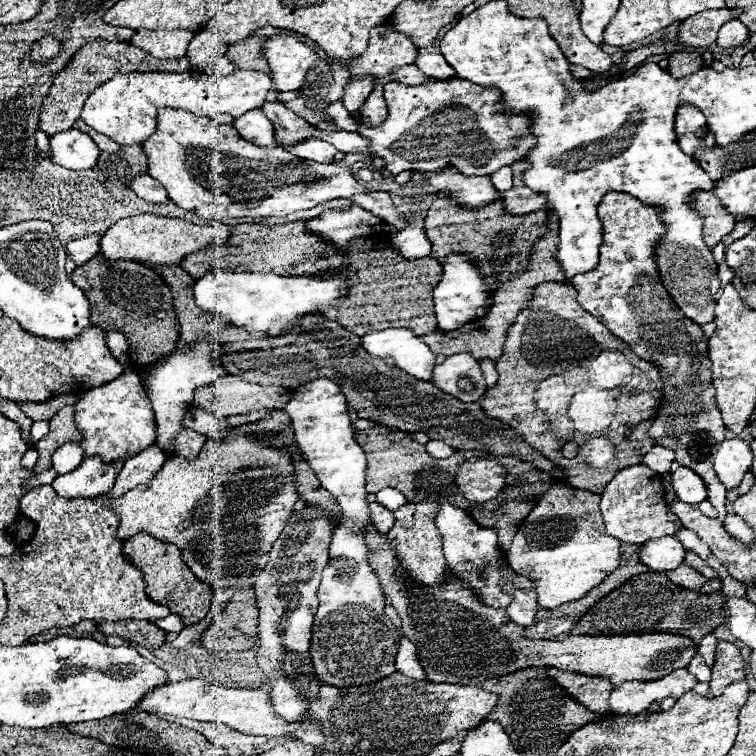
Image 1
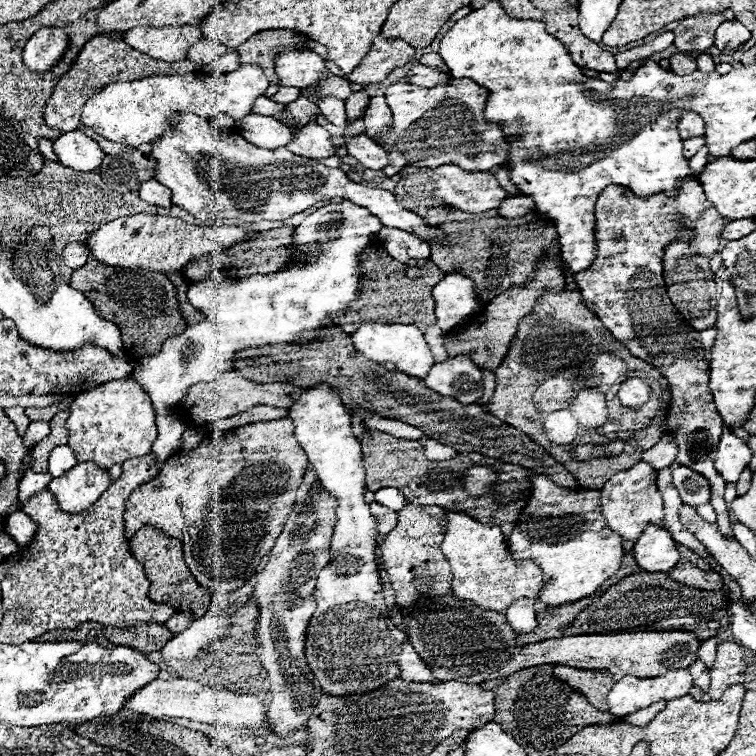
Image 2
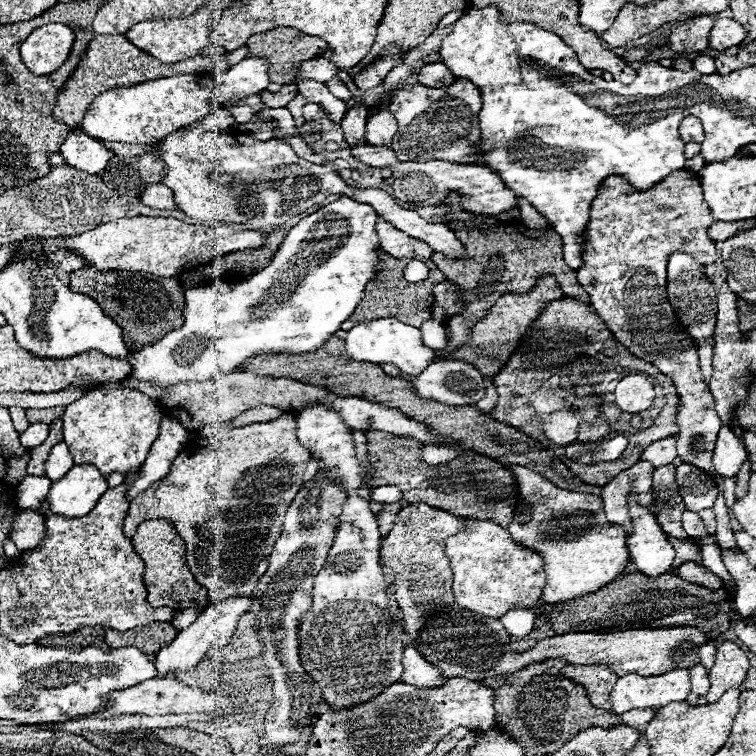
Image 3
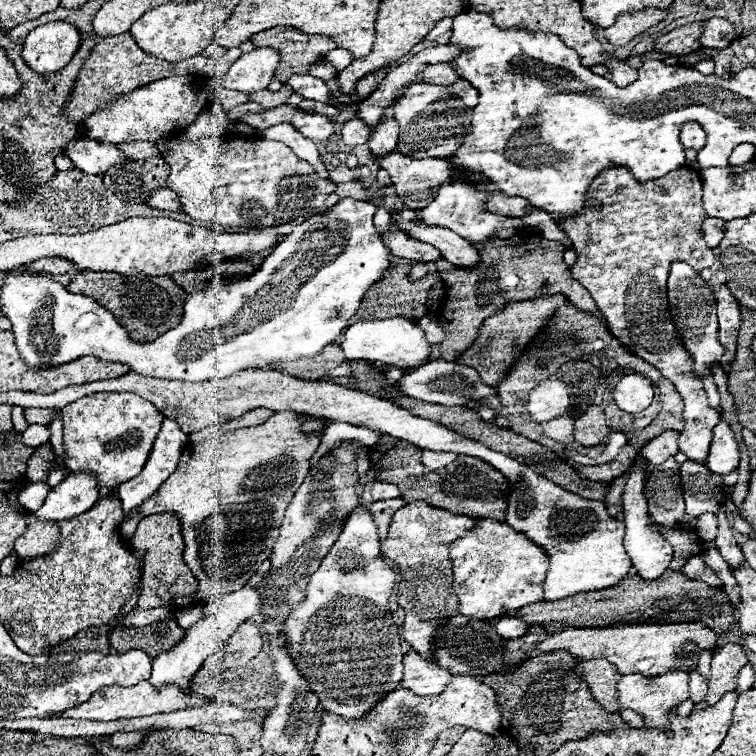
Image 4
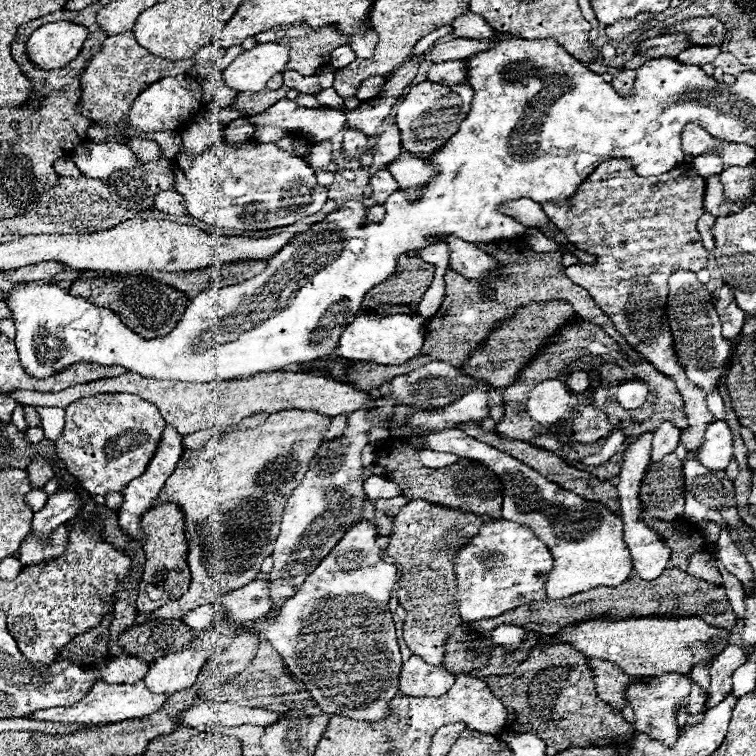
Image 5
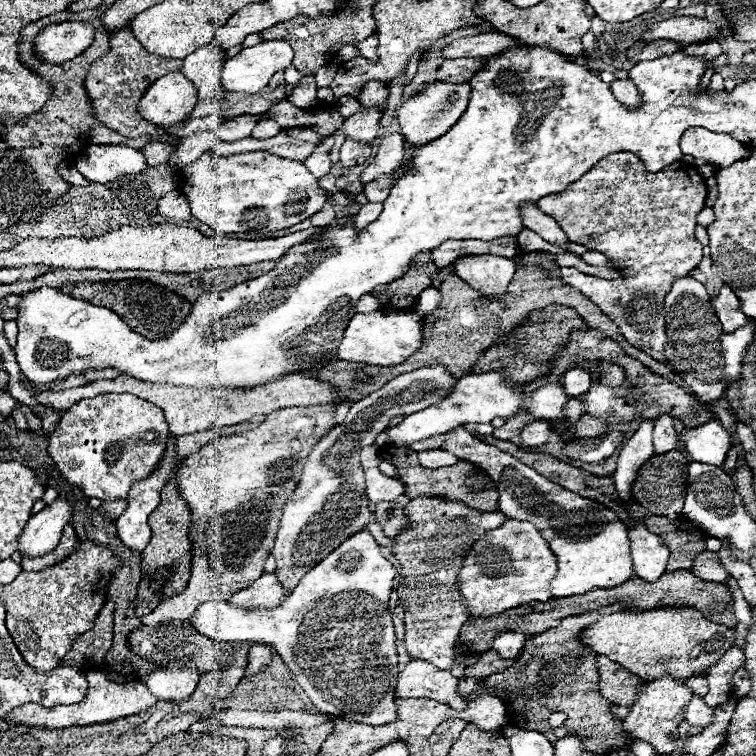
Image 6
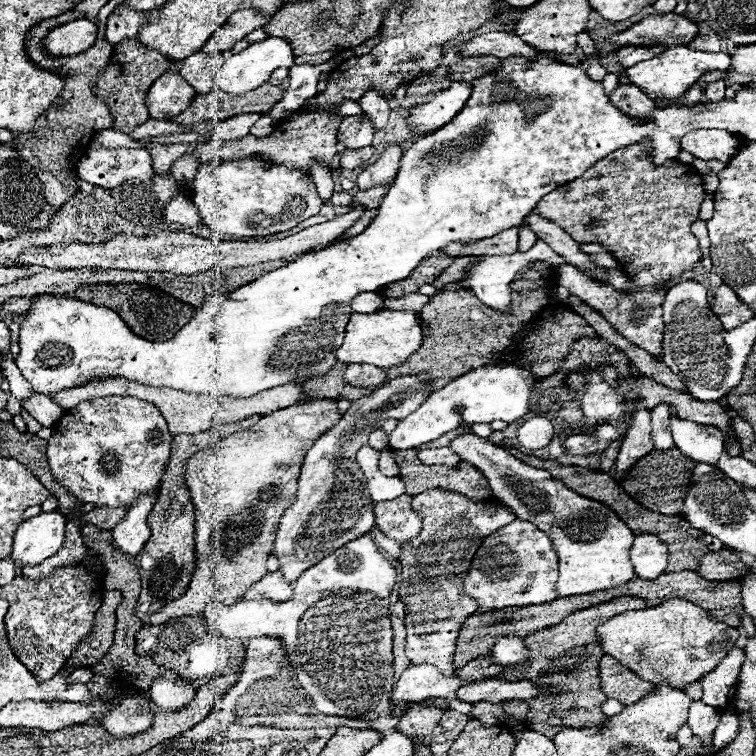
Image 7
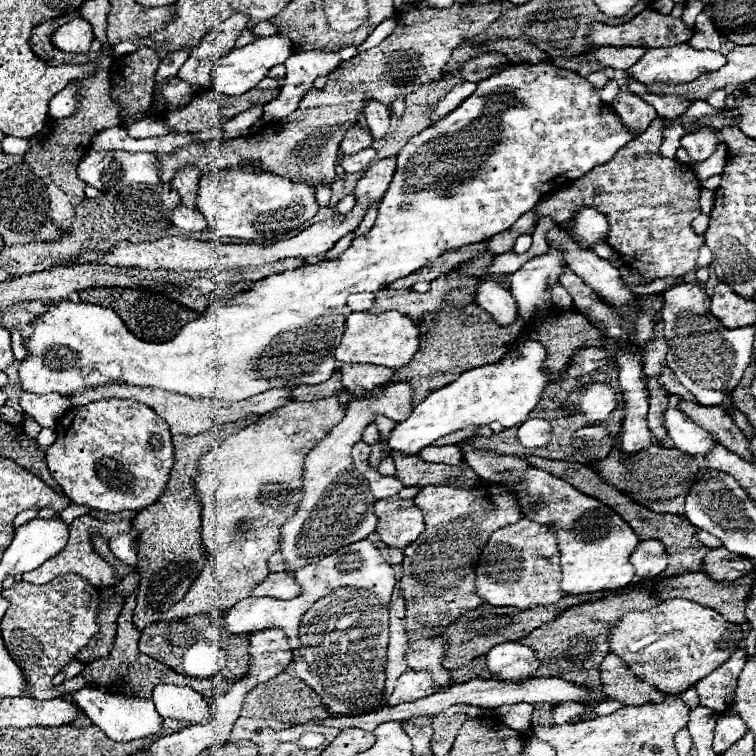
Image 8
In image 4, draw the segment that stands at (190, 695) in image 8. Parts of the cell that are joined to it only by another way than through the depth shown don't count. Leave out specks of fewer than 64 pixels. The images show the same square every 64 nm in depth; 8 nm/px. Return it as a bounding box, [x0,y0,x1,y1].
[150,586,262,686]

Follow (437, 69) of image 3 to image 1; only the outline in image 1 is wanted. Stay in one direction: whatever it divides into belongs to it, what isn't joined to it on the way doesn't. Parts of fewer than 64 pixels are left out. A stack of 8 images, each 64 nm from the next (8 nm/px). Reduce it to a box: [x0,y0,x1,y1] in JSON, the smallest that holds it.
[390,64,426,84]

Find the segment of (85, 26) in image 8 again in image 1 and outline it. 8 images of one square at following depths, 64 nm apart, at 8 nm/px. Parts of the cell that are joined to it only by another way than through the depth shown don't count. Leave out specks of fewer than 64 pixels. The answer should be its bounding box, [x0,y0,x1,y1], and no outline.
[32,36,60,62]

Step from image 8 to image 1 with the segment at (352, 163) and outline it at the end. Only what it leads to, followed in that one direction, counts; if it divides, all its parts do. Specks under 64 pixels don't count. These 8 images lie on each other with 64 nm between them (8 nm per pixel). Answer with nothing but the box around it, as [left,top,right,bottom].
[344,78,374,112]

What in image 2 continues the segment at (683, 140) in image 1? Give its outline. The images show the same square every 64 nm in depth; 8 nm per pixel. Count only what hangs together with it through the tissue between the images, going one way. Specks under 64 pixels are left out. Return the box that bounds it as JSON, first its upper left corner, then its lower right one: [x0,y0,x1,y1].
[684,138,704,158]

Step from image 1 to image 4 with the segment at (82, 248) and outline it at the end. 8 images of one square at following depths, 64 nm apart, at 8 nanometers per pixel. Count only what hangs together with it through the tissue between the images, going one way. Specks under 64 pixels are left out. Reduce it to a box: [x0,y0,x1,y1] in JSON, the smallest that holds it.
[30,258,74,274]

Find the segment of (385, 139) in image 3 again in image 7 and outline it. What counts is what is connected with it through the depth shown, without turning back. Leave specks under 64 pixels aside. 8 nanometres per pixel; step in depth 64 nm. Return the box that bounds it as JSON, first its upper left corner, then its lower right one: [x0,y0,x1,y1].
[356,144,402,190]

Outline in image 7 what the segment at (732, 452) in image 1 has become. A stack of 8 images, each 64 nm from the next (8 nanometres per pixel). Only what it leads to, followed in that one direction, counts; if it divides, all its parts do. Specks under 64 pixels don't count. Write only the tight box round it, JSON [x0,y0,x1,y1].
[672,416,724,464]

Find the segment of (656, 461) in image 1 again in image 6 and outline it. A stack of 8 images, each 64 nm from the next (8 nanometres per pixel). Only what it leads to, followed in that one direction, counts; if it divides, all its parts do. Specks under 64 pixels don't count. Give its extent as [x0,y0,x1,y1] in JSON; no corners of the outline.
[654,414,678,454]

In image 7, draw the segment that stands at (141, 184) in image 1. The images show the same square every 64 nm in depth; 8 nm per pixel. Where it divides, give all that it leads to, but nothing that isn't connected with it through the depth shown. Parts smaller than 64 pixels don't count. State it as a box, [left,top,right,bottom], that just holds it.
[164,194,202,228]

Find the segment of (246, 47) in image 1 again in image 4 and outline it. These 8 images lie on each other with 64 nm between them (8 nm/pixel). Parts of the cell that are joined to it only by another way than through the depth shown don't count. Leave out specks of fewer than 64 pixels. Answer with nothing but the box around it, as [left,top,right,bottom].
[250,26,336,82]

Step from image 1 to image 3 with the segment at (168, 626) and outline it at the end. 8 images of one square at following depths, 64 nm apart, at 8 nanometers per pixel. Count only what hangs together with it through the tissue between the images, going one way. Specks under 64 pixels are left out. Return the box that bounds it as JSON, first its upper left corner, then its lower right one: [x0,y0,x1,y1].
[172,608,200,630]

